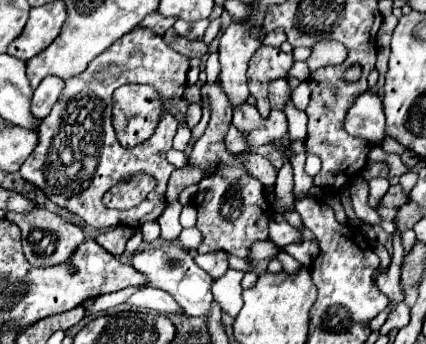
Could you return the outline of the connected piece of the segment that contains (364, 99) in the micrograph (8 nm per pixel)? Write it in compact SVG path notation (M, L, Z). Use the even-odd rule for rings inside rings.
M370 90L360 94L354 106L348 110L344 126L348 134L364 138L370 144L382 142L386 136L386 116L380 98L376 94L370 94Z

